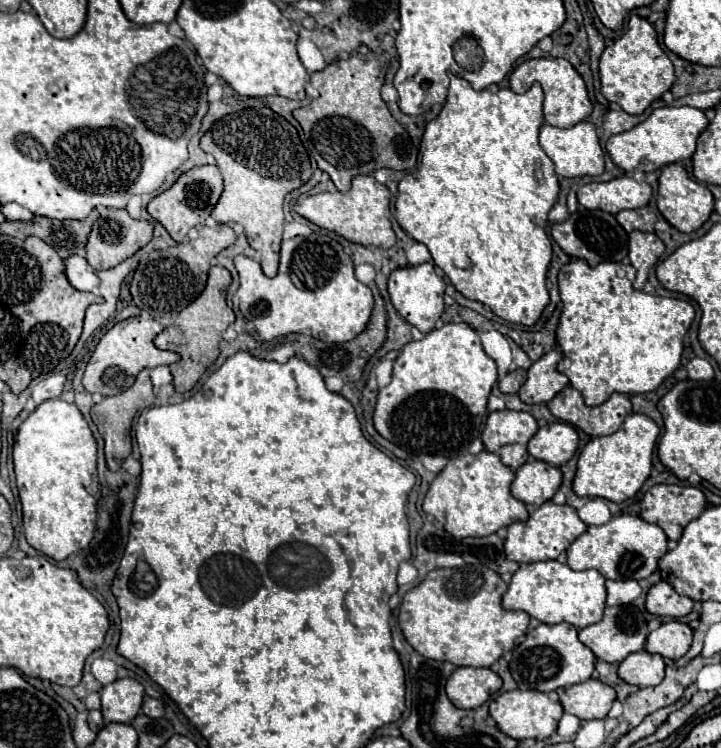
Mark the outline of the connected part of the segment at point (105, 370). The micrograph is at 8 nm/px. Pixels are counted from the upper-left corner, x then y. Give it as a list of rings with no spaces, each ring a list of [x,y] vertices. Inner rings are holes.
[[[130,317],[118,325],[114,325],[96,345],[86,371],[84,371],[84,379],[82,385],[86,387],[86,391],[90,393],[100,393],[100,395],[118,395],[122,391],[126,391],[128,387],[132,387],[136,375],[142,369],[154,369],[160,365],[170,365],[176,363],[180,359],[178,353],[174,351],[162,351],[154,345],[154,337],[162,331],[164,327],[154,321],[154,319],[142,319],[142,317]]]

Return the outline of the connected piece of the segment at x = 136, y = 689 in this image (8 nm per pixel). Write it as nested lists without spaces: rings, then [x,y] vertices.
[[[116,679],[110,685],[104,685],[102,691],[102,715],[106,721],[114,723],[132,723],[140,713],[144,687],[136,679]]]

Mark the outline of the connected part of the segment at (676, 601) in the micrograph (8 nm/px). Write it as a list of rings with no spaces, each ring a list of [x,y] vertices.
[[[666,581],[650,587],[646,597],[646,609],[654,615],[662,617],[684,617],[692,611],[694,601],[690,597],[682,597],[674,591],[674,587]]]

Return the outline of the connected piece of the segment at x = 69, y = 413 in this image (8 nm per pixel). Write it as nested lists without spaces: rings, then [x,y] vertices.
[[[64,399],[40,403],[20,425],[12,459],[24,513],[26,541],[50,559],[62,561],[82,551],[94,537],[96,501],[100,497],[96,473],[96,439],[80,409]]]

